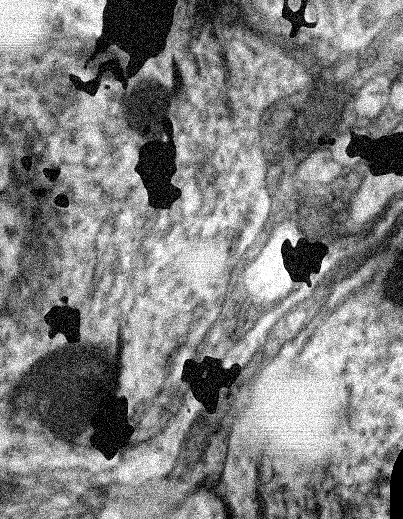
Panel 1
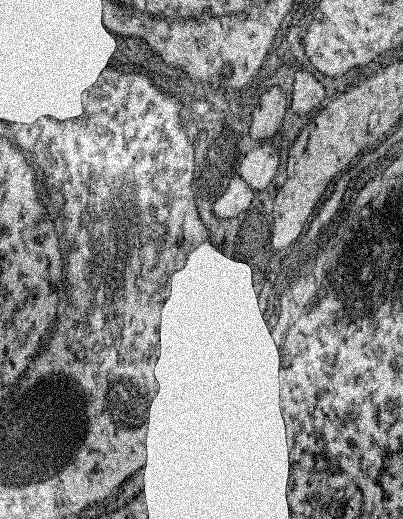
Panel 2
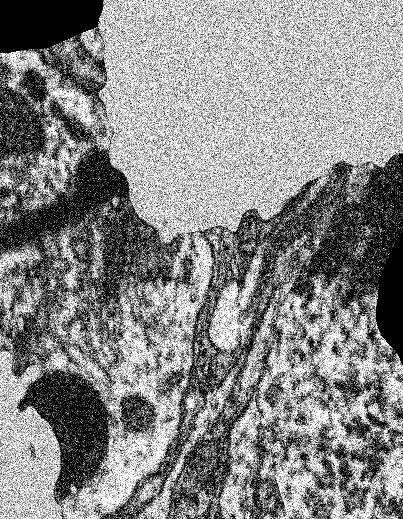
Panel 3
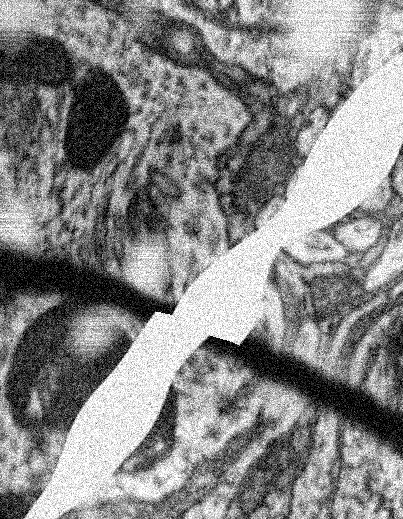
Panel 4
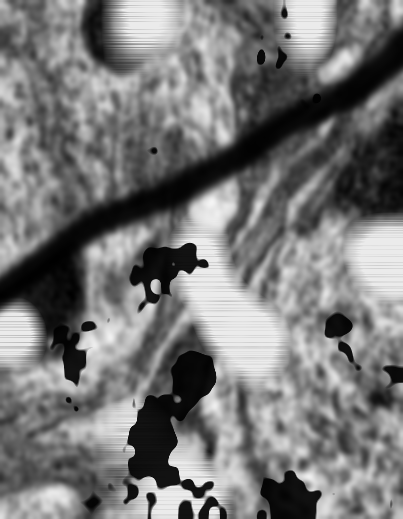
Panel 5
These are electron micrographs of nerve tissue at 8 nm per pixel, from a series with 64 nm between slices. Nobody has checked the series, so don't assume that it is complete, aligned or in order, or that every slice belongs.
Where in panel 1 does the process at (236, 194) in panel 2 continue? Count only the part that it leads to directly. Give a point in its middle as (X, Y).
(320, 169)

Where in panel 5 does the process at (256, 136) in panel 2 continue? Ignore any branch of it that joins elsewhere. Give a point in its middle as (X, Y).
(345, 63)

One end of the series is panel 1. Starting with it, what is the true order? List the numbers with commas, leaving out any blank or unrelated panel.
1, 4, 5, 3, 2

